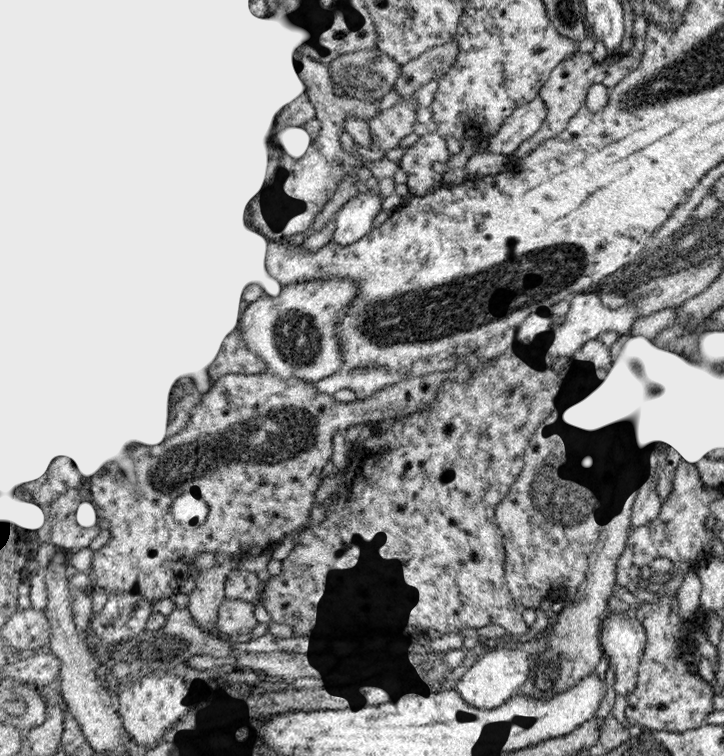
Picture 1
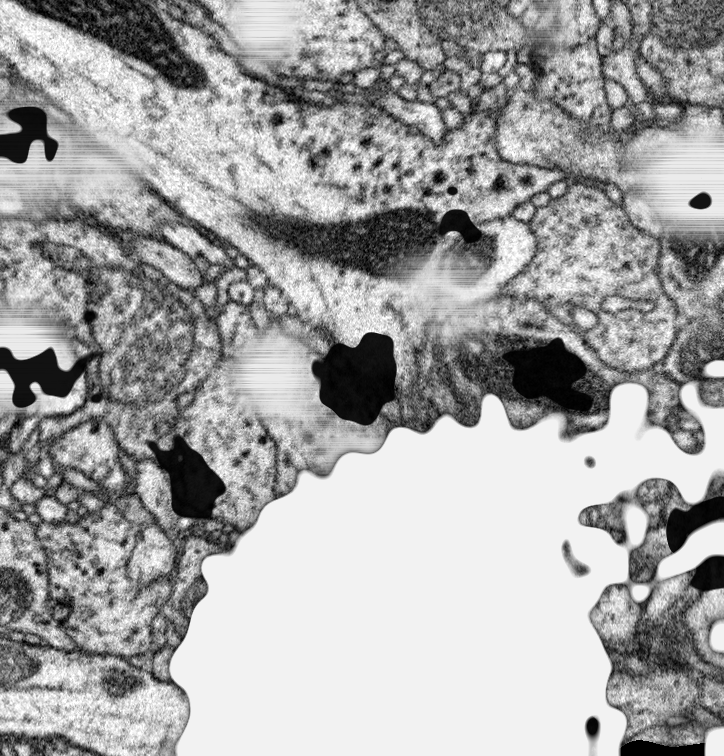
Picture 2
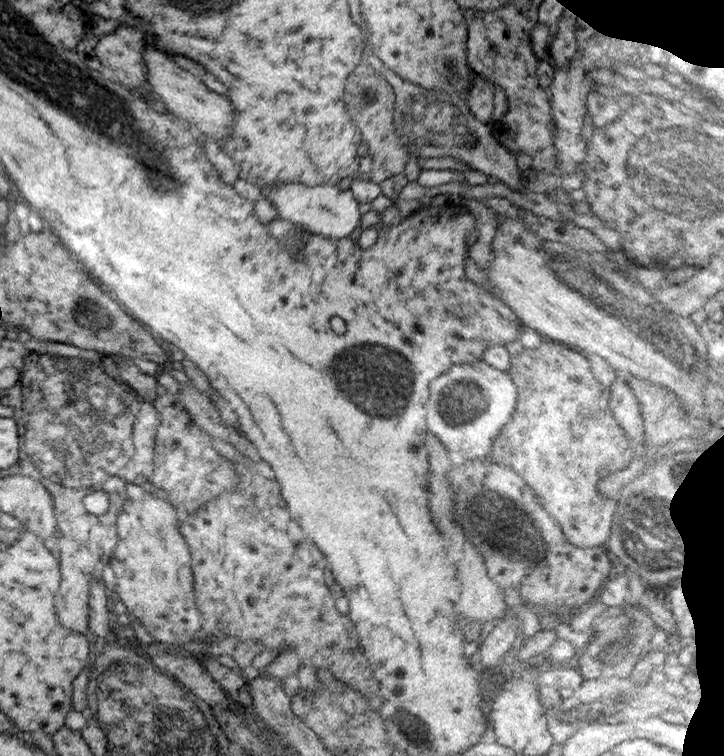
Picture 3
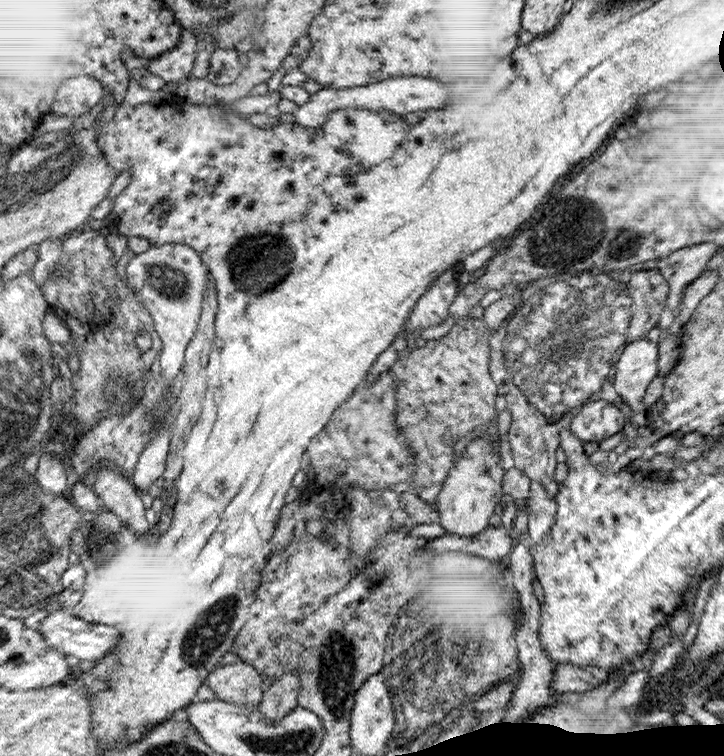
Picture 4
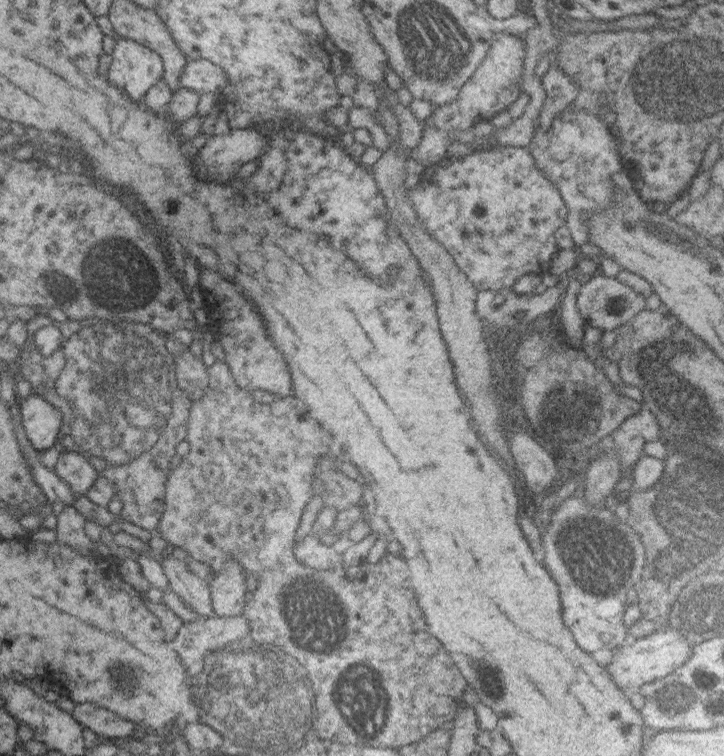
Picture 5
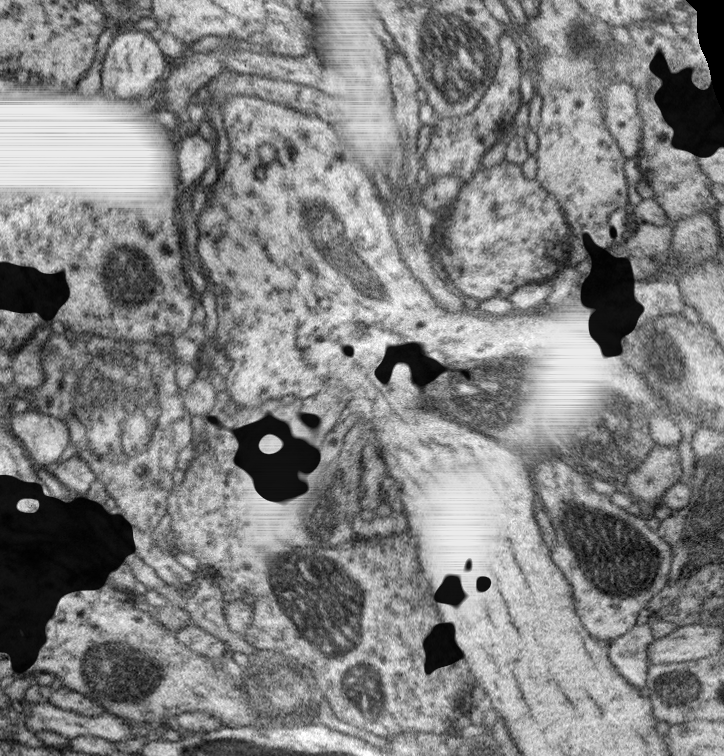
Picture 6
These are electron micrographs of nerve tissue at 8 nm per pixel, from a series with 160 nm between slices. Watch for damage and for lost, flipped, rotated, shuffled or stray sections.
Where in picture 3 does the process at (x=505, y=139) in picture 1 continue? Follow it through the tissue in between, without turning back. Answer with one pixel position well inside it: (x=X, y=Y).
(x=185, y=98)

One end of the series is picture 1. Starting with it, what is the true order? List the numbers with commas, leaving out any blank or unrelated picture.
1, 2, 3, 4, 5, 6

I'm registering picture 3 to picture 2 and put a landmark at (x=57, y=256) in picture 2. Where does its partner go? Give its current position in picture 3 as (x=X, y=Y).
(x=6, y=350)

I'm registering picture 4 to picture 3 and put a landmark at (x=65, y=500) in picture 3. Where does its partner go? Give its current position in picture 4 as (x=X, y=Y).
(x=564, y=420)

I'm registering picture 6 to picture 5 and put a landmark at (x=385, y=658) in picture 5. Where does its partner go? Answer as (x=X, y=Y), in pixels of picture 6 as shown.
(x=388, y=653)

